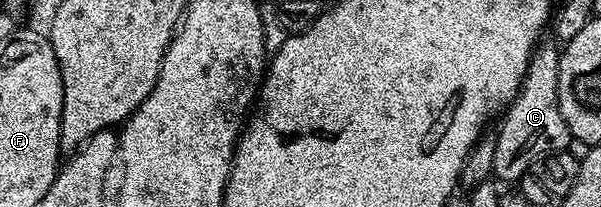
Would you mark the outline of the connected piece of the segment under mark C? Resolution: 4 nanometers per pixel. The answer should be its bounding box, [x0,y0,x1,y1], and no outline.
[492,39,570,182]

